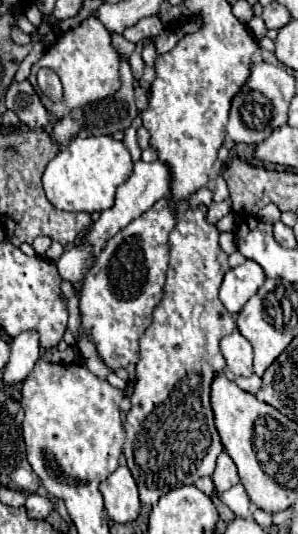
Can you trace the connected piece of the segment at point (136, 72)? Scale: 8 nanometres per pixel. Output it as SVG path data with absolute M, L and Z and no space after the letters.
M144 40L144 42L136 43L136 48L129 58L129 63L131 66L133 76L137 81L141 78L145 67L145 63L142 59L141 53L142 46L144 46L146 42L152 42L152 40Z

